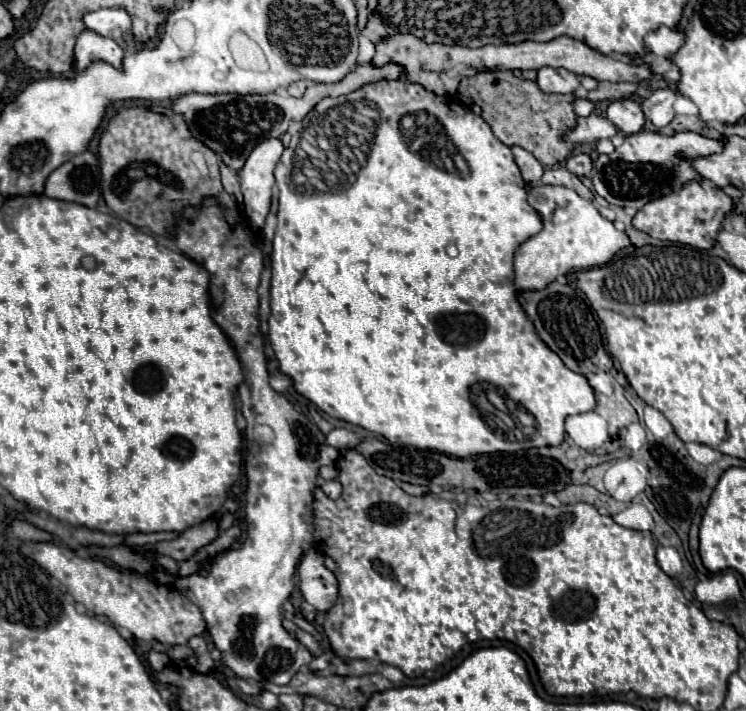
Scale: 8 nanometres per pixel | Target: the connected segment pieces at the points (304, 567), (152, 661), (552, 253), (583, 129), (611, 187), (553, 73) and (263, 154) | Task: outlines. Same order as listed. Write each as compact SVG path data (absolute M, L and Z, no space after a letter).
M310 550L298 566L302 598L318 612L328 612L338 598L336 576L324 566L324 554Z
M151 650L148 655L148 663L154 671L160 672L170 663L167 654Z
M536 186L528 192L528 204L542 216L544 228L516 250L514 286L518 290L542 290L560 274L602 266L620 248L630 246L626 232L616 230L616 226L596 210L592 200L580 198L570 188Z
M592 114L588 118L578 118L578 124L576 128L566 134L566 140L570 142L576 142L576 144L582 144L582 146L588 146L600 138L614 138L616 136L616 128L602 116L598 114Z
M660 132L630 134L612 154L600 154L596 158L596 172L592 176L592 184L596 194L608 200L610 204L640 210L646 202L666 196L690 180L702 180L698 172L690 166L690 162L676 158L676 152L684 152L690 158L696 158L722 152L722 148L724 146L720 140L710 140L696 132L680 132L674 136L666 136Z
M552 66L540 68L536 82L544 92L556 92L556 94L572 94L580 86L576 74Z
M278 138L260 142L240 172L240 186L242 186L244 204L246 204L246 216L250 224L258 230L264 226L264 220L270 212L274 168L282 156L282 150L284 146Z

